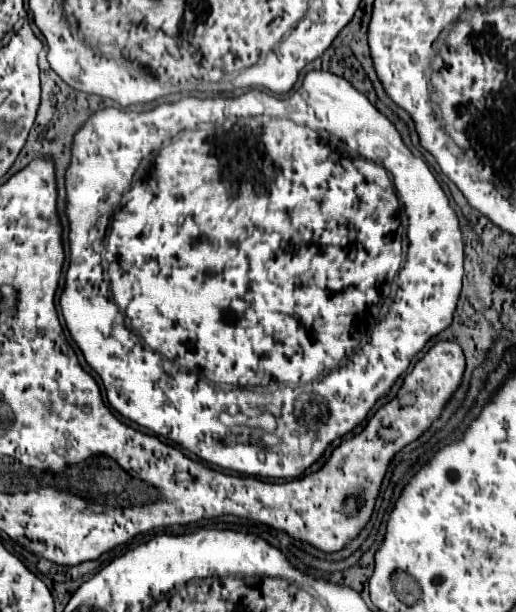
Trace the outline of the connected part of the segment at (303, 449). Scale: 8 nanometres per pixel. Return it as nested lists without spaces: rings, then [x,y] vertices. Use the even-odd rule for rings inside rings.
[[[308,71],[304,75],[302,87],[292,97],[272,97],[264,93],[262,89],[246,91],[240,97],[210,97],[210,99],[198,99],[198,97],[182,97],[172,103],[160,103],[158,107],[150,111],[122,111],[116,107],[106,107],[88,117],[88,121],[76,131],[72,141],[72,157],[70,165],[66,169],[66,217],[68,217],[68,239],[70,239],[70,265],[66,271],[66,285],[60,295],[60,309],[66,321],[66,327],[74,339],[74,343],[80,347],[86,363],[100,375],[106,397],[110,405],[128,421],[138,423],[140,427],[146,427],[148,431],[156,433],[158,437],[164,437],[168,441],[174,441],[182,449],[194,453],[206,463],[212,463],[220,469],[234,471],[240,475],[250,477],[266,477],[266,479],[296,479],[300,477],[308,467],[312,467],[328,449],[328,445],[334,439],[344,437],[352,429],[356,429],[370,413],[370,409],[376,405],[378,399],[386,397],[392,389],[392,385],[398,381],[398,377],[408,369],[410,361],[422,351],[422,347],[436,337],[440,331],[448,329],[454,311],[460,299],[462,291],[462,277],[464,277],[464,241],[458,225],[456,211],[450,207],[446,193],[442,191],[436,177],[430,173],[426,163],[420,157],[414,157],[414,153],[404,145],[402,135],[394,127],[394,123],[382,115],[366,95],[356,91],[344,77],[338,77],[330,71]],[[400,193],[404,193],[404,207],[412,209],[416,205],[416,219],[422,225],[434,225],[434,235],[448,235],[444,237],[444,249],[442,249],[442,261],[446,265],[446,281],[438,281],[442,285],[430,285],[430,295],[400,295],[396,293],[396,299],[388,311],[388,315],[370,331],[368,341],[354,349],[352,363],[348,361],[352,353],[352,319],[358,321],[368,313],[368,307],[380,305],[390,295],[390,285],[396,281],[396,277],[402,271],[402,241],[398,241],[394,251],[394,237],[386,235],[388,229],[378,229],[374,235],[372,223],[396,223],[398,209],[402,207]],[[394,195],[400,201],[398,207],[394,207]],[[422,205],[430,205],[428,211]],[[112,223],[112,231],[108,235],[108,245],[138,245],[138,255],[132,257],[118,255],[114,261],[114,267],[108,269],[108,277],[104,277],[100,251],[104,251],[104,237],[108,233],[108,227]],[[324,379],[316,389],[312,389],[310,383]],[[218,387],[234,387],[234,389],[282,389],[292,387],[294,393],[288,393],[284,399],[284,407],[278,415],[278,429],[276,437],[282,439],[280,453],[278,453],[278,465],[268,465],[268,461],[258,461],[252,455],[240,451],[240,443],[230,443],[230,435],[226,435],[226,427],[218,421],[218,415],[222,407],[216,401],[216,389]]]

